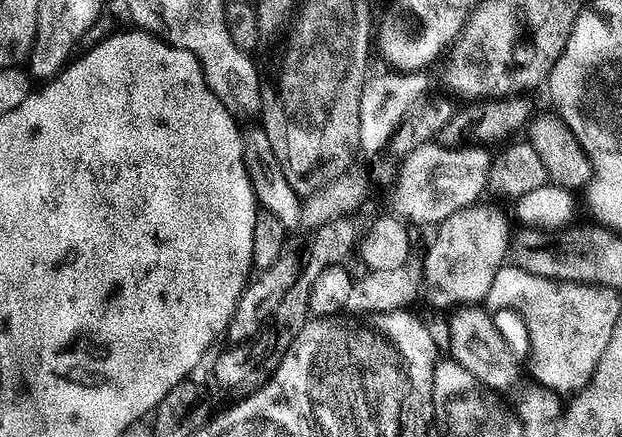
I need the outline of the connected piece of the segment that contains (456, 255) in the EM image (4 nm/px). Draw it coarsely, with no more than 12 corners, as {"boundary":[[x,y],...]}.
{"boundary":[[482,205],[436,228],[425,279],[437,299],[484,304],[511,230]]}

